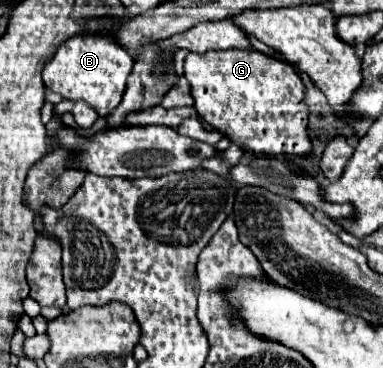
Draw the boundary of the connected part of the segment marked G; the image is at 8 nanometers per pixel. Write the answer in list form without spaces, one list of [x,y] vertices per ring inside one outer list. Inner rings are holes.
[[[220,49],[202,55],[188,53],[184,77],[192,87],[198,115],[246,153],[254,157],[312,155],[308,107],[304,101],[306,89],[290,63],[268,57],[256,49]]]

